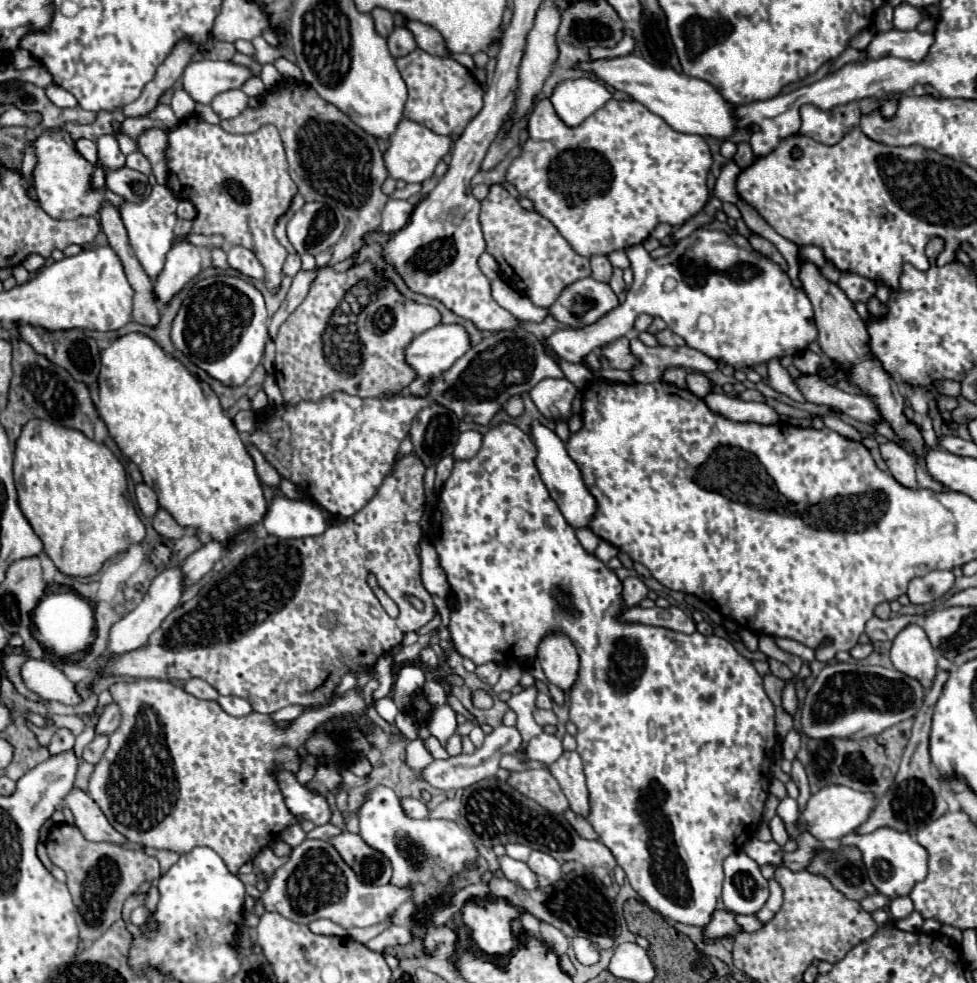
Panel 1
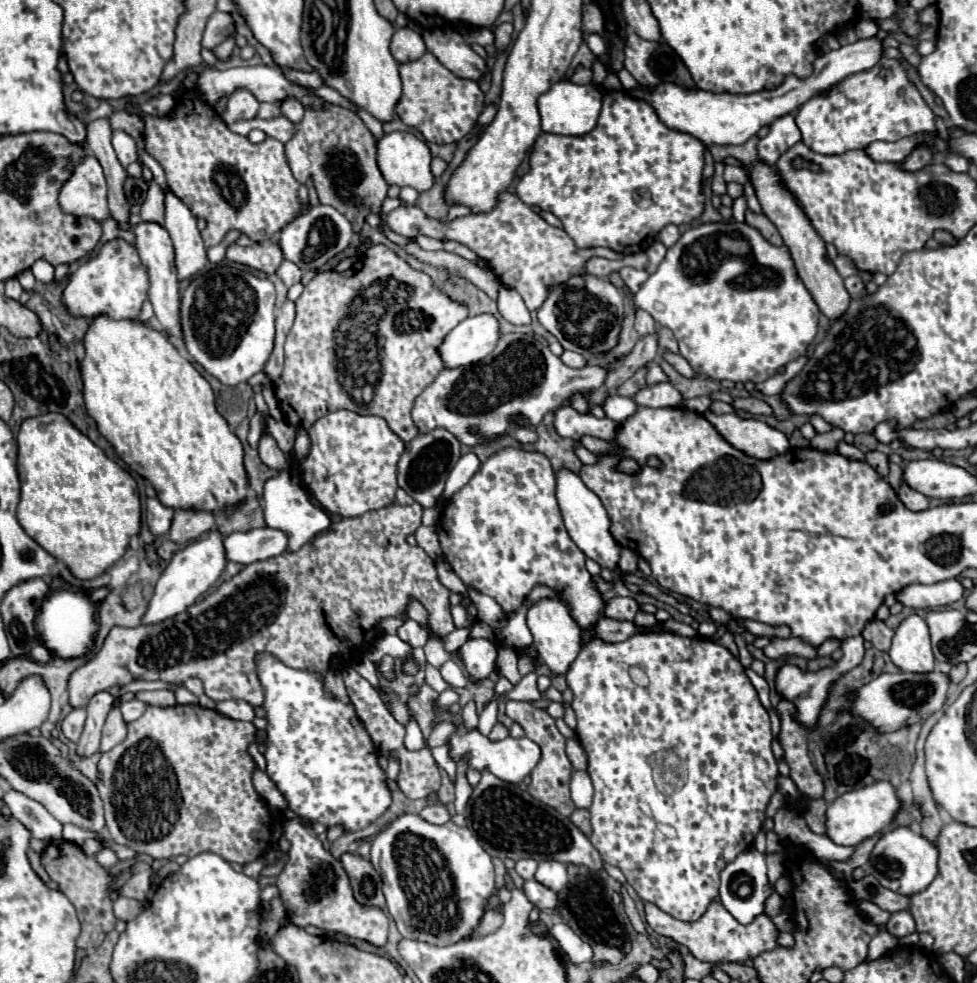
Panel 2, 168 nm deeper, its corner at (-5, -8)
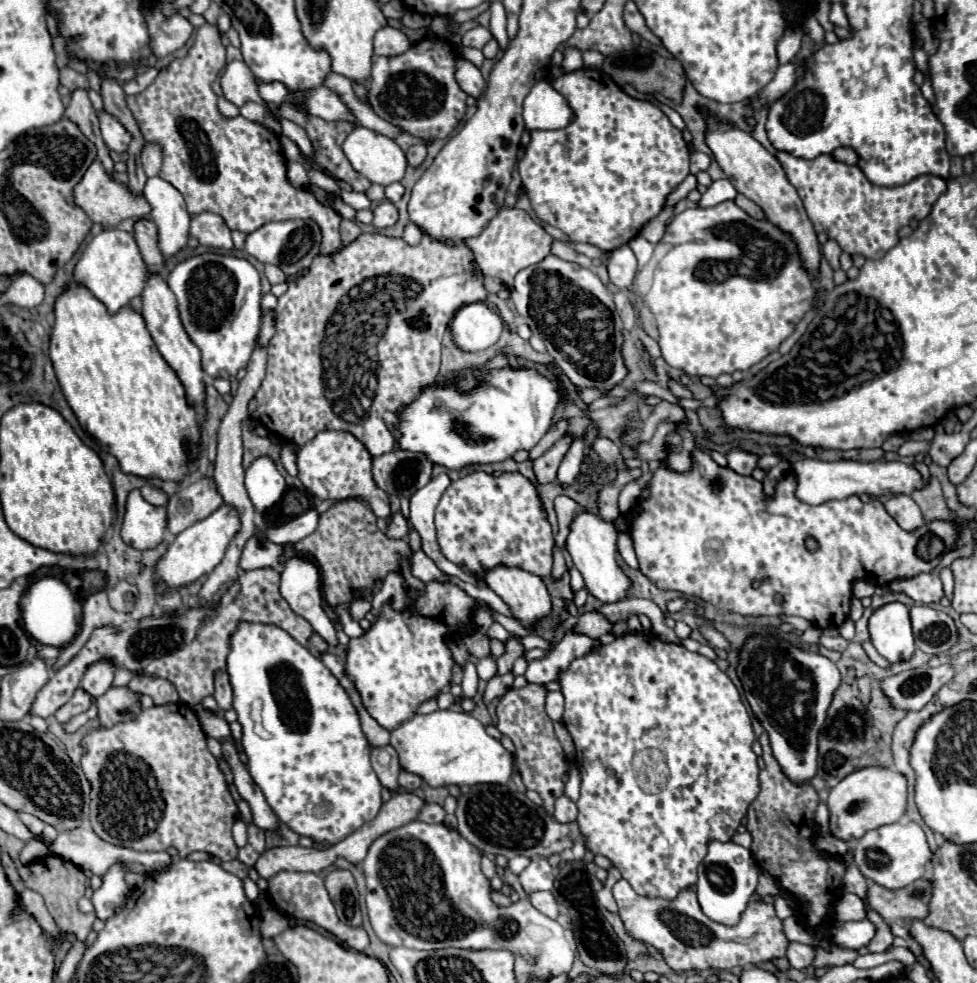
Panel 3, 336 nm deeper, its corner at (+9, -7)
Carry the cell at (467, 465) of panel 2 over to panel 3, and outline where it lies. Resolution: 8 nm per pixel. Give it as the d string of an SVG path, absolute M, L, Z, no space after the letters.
M440 473L426 487L416 491L416 495L412 495L412 499L410 499L410 523L422 537L424 553L438 565L438 569L468 583L470 581L468 575L464 575L464 571L460 571L460 567L456 567L454 563L448 563L448 559L444 559L444 555L440 555L440 547L436 543L434 513L440 503L440 497L448 485L450 485L450 477L446 473Z

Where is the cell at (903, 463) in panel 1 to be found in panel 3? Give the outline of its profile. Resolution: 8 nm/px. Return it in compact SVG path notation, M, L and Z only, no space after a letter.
M894 495L894 497L890 497L886 501L886 511L906 531L912 531L912 529L924 525L924 517L920 513L920 507L914 503L914 499L910 495Z

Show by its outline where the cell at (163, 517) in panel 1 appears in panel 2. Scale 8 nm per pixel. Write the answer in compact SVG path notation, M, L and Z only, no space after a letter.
M176 510L168 536L174 542L192 542L216 524L216 516L206 510Z

